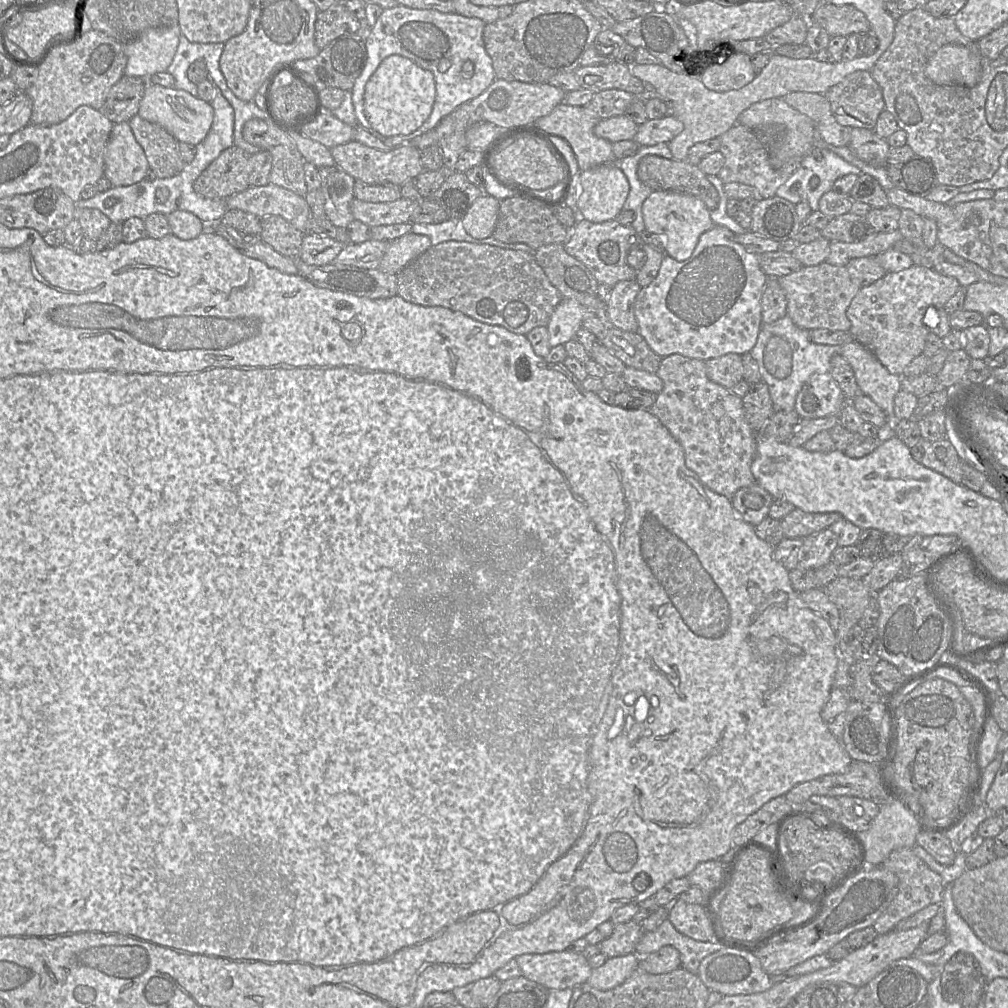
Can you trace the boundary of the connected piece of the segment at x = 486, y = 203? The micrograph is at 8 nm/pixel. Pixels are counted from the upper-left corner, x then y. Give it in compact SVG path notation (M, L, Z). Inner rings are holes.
M490 195L479 196L461 218L466 232L476 239L492 236L495 229L500 201Z

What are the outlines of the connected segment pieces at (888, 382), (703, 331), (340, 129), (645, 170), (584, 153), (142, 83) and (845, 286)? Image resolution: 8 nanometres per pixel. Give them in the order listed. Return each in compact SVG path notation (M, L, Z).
M856 340L839 347L839 353L853 368L861 392L884 411L889 421L894 421L894 398L902 389L902 377L891 374L868 348Z
M714 225L699 237L687 260L678 262L665 254L656 278L637 294L634 314L638 333L661 358L680 354L706 361L729 353L742 356L755 346L762 327L762 295L769 277L761 269L758 255L737 243L734 235L728 228Z
M323 111L316 120L305 125L301 133L331 149L354 139L355 126L345 124L329 111Z
M647 155L640 159L637 166L637 177L653 191L677 191L699 198L711 211L718 206L719 195L716 188L708 181L698 165L686 161L666 159L656 155Z
M560 103L548 115L526 124L564 139L575 155L579 170L585 171L595 166L612 164L615 161L611 142L597 137L593 132L598 120L600 119L585 107Z
M123 75L110 89L100 111L113 123L129 122L138 114L147 80Z
M826 262L815 266L802 266L798 271L778 277L777 280L786 294L787 315L795 325L806 330L822 328L831 331L849 331L851 322L846 312L861 287L853 281L846 266L836 266Z

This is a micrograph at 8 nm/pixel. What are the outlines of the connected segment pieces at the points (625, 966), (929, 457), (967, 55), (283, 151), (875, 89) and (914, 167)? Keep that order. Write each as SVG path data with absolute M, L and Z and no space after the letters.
M636 953L608 958L603 965L592 969L586 983L602 991L613 989L637 969L639 958Z
M921 438L910 448L910 452L923 466L942 474L956 484L962 483L962 460L948 439L929 441Z
M946 44L928 60L926 76L937 85L975 86L981 79L979 56L959 44Z
M266 115L266 119L248 120L243 126L242 135L248 143L271 154L272 167L269 183L305 197L307 187L304 164L306 160L288 132L278 128Z
M858 70L847 75L841 82L831 87L825 96L836 122L850 128L874 130L880 113L885 109L881 87L870 71Z
M915 154L907 161L889 162L886 170L895 187L924 198L940 185L932 162Z

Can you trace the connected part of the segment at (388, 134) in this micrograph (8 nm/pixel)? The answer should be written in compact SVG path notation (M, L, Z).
M403 5L384 9L365 39L365 65L351 89L357 125L391 147L408 144L432 130L461 104L469 103L484 92L496 79L492 60L485 50L485 25L478 18L456 13Z

